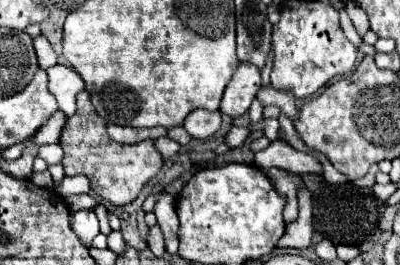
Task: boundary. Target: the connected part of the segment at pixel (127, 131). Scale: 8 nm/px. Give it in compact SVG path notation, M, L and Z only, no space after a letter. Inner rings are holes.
M107 125L107 133L113 141L133 145L141 143L145 139L159 139L167 133L163 127L151 127L151 129L133 129L133 127L119 127L119 125Z

